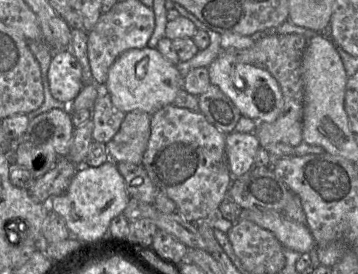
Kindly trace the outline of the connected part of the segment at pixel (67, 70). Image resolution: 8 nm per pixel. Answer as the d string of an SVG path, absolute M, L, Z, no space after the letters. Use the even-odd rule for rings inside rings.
M70 48L53 53L49 70L49 89L52 96L70 104L83 88L82 68Z

